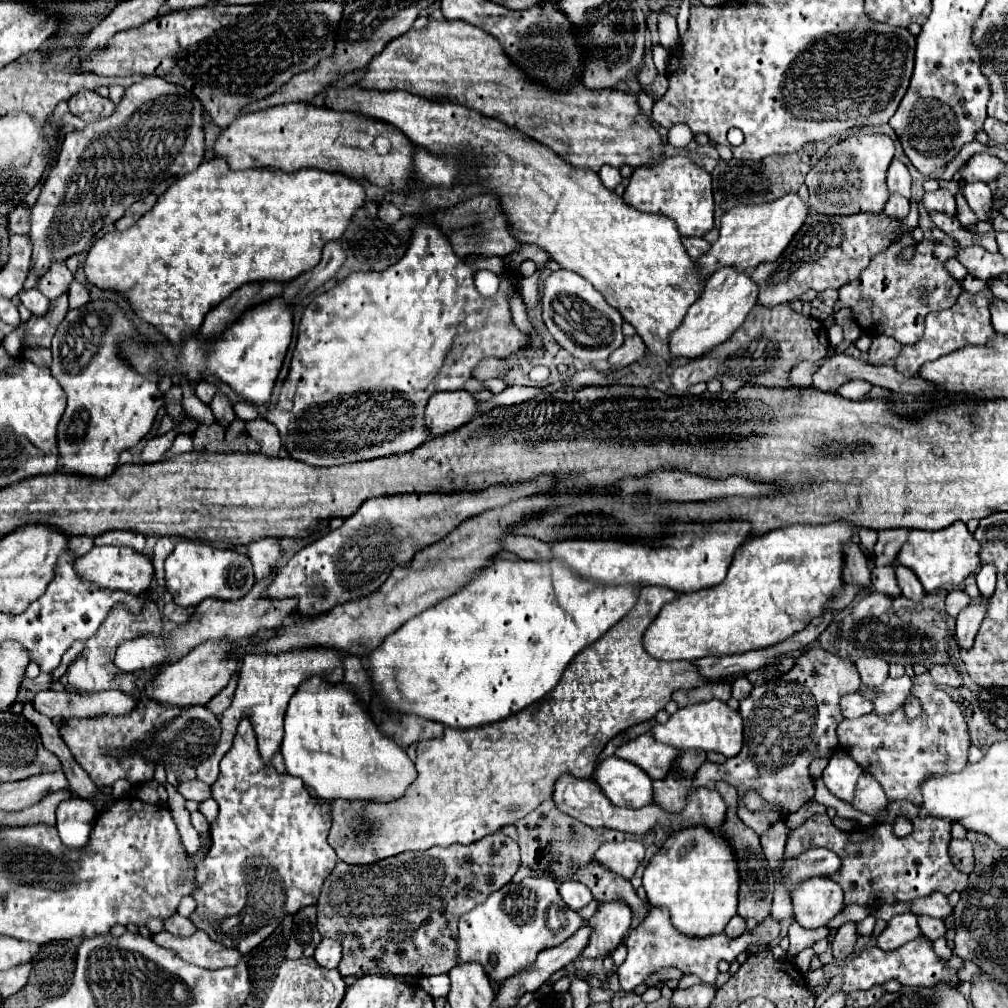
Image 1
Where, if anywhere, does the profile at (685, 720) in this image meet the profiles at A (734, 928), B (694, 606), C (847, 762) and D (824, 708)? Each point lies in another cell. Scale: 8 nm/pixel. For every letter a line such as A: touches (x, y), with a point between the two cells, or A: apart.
A: apart
B: apart
C: apart
D: touches (742, 734)

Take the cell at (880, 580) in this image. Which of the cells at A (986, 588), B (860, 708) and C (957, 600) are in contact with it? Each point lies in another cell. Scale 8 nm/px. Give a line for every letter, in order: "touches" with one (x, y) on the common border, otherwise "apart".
A: apart
B: apart
C: apart

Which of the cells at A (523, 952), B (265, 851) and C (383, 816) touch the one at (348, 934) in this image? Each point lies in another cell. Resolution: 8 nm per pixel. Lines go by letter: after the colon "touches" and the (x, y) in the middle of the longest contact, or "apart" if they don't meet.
A: touches (469, 910)
B: touches (324, 881)
C: touches (418, 850)

